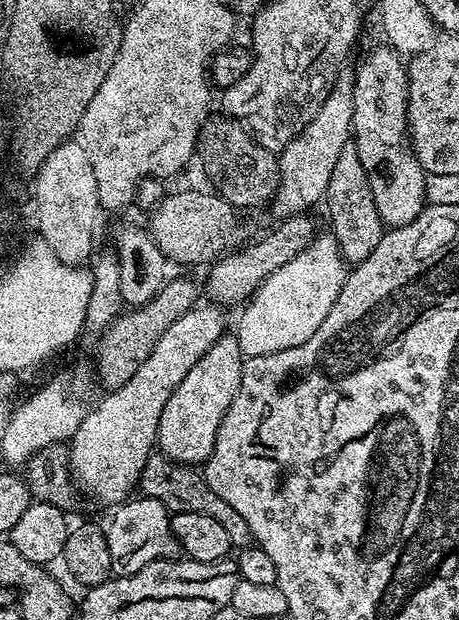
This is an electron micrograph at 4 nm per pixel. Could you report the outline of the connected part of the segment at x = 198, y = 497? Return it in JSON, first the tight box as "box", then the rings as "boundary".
{"box":[138,453,254,549],"boundary":[[[153,453],[142,469],[138,487],[147,498],[162,501],[162,505],[168,508],[169,512],[193,511],[214,517],[214,521],[218,521],[218,525],[222,525],[222,529],[226,529],[233,548],[243,549],[253,546],[254,540],[250,533],[250,525],[246,525],[246,520],[227,501],[222,501],[222,497],[218,497],[218,493],[214,493],[210,489],[210,485],[204,480],[204,476],[199,470],[175,463],[173,459],[163,453]]]}

